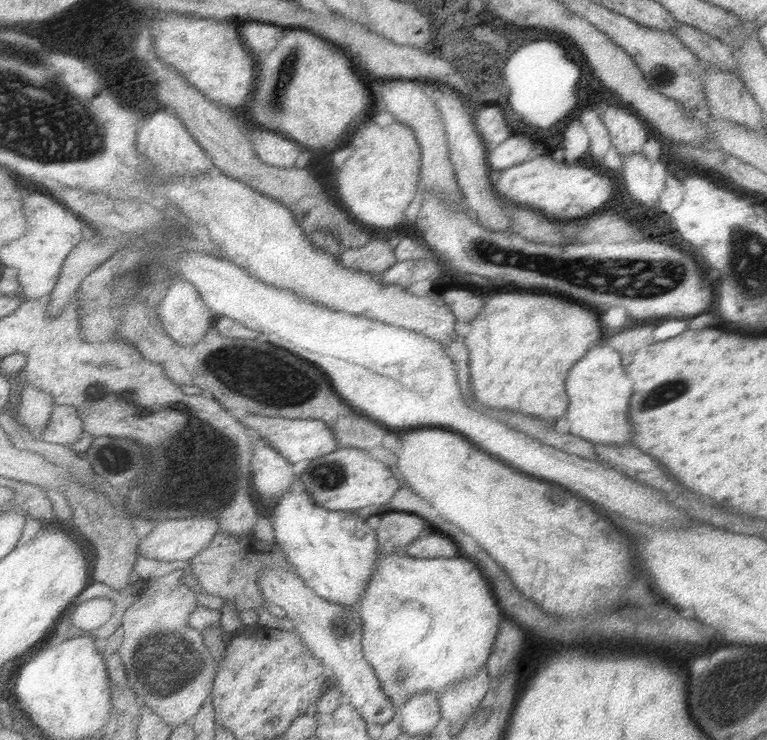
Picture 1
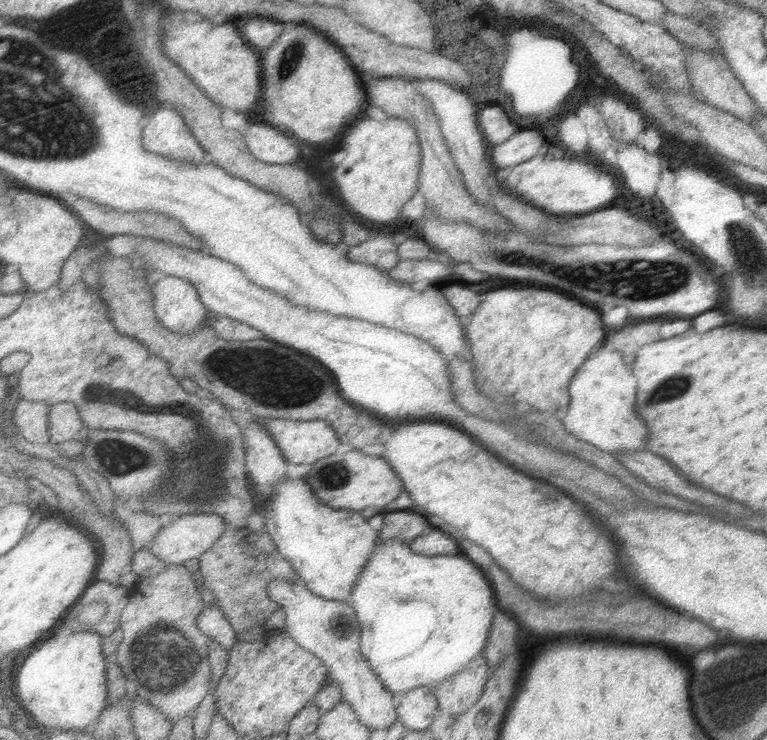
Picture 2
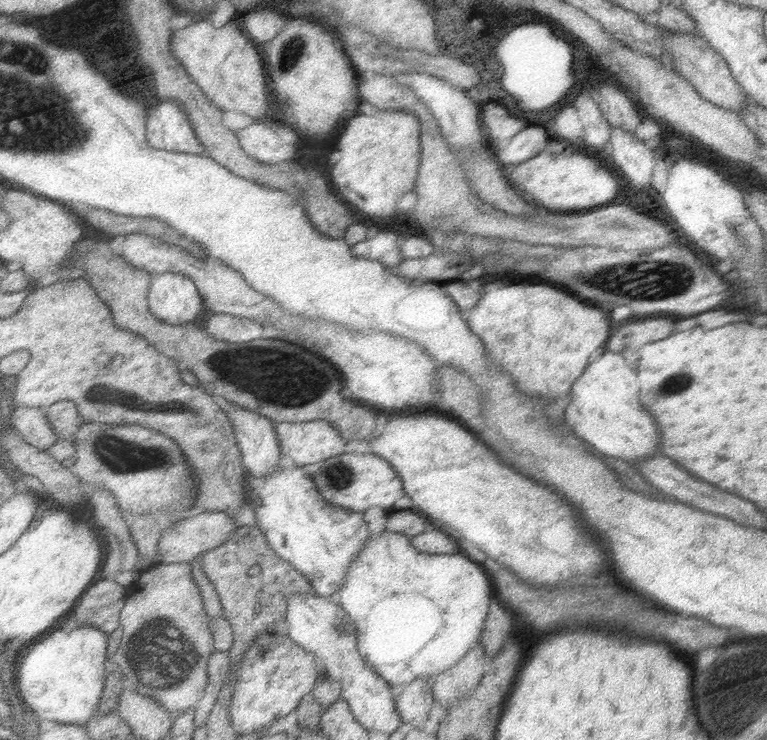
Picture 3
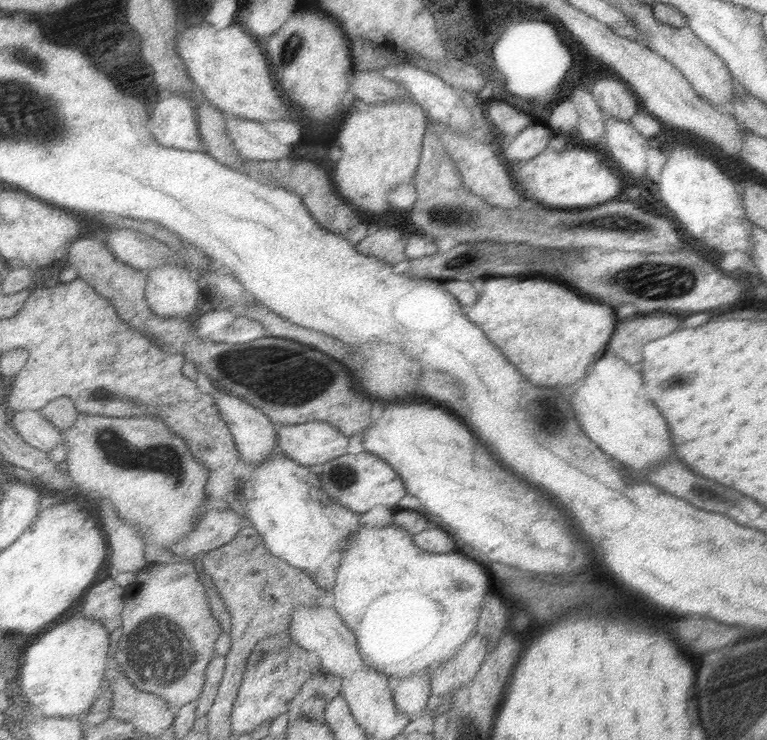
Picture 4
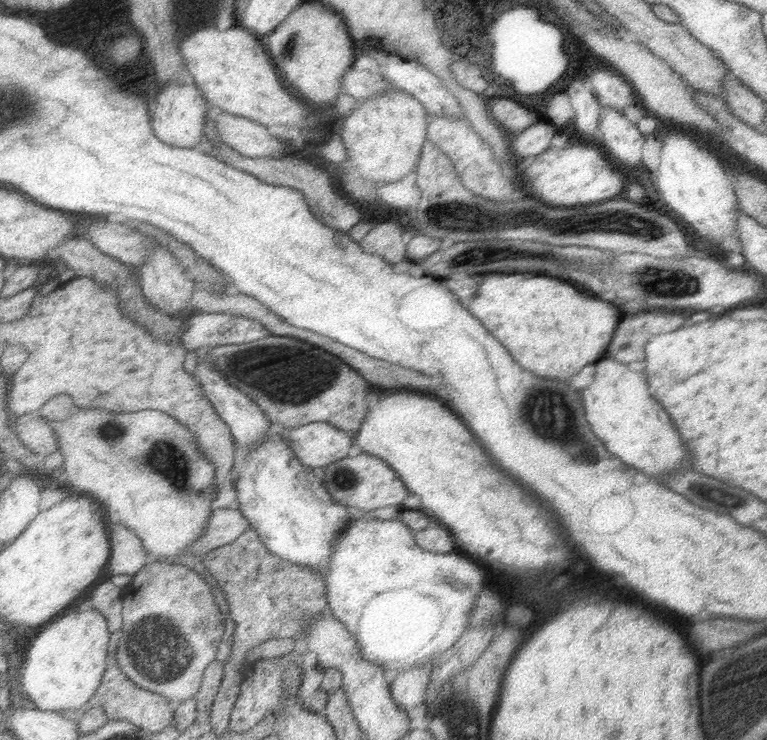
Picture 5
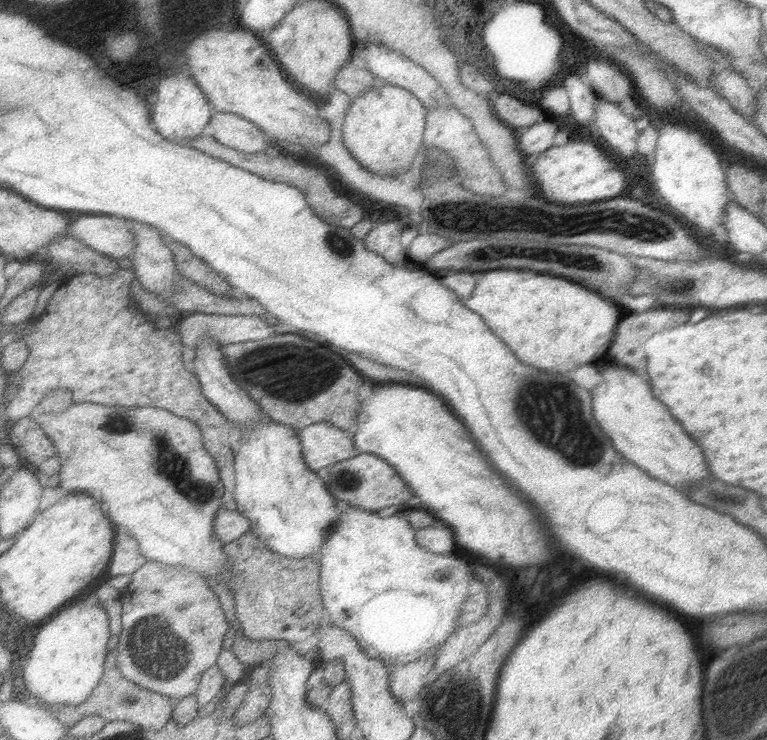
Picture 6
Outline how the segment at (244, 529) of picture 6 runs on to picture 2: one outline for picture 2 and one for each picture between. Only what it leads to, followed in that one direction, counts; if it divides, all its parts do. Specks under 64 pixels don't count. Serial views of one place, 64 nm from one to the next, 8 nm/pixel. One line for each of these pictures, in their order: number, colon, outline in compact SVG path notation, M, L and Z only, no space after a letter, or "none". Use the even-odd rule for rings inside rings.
2: M187 514L181 516L177 522L173 522L171 526L163 526L155 538L155 542L151 544L151 548L147 548L155 558L163 560L167 566L179 566L191 558L201 558L205 552L209 552L211 548L215 548L217 542L221 542L223 534L233 528L225 516L221 514Z
3: M211 510L211 512L203 512L199 516L187 518L183 520L177 530L161 530L163 538L159 538L159 554L163 556L163 564L177 564L177 562L193 562L195 558L201 558L203 554L223 546L241 526L237 526L235 518L229 512L221 512L221 510Z
4: M209 510L205 512L201 524L197 524L195 532L187 536L181 544L173 546L173 554L189 556L189 558L201 558L203 554L215 552L217 548L223 548L225 544L233 542L245 526L251 526L251 522L245 516L239 516L235 510Z
5: M219 508L213 512L213 518L209 522L209 530L205 536L193 546L197 552L217 550L221 546L237 542L247 530L251 528L251 520L243 514L243 510L231 510L231 508Z

